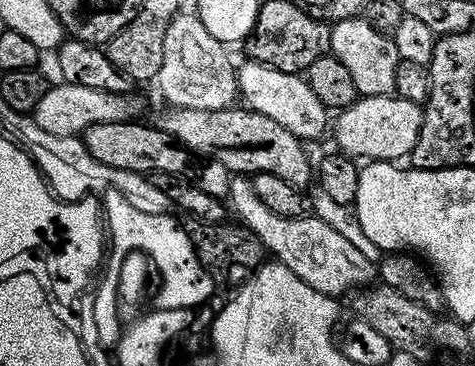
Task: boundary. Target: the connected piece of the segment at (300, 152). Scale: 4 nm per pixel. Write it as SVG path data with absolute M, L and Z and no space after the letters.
M232 106L221 110L193 110L192 108L172 107L167 111L171 112L165 113L160 120L157 120L158 127L169 134L173 134L173 138L177 138L196 157L225 162L225 166L233 174L254 174L256 172L277 174L277 178L289 182L289 186L300 190L306 189L305 186L310 180L312 183L313 160L311 164L306 150L303 149L306 148L304 141L289 130L285 130L285 126L281 126L281 122L273 122L273 118L269 118L265 114L253 112L246 106Z

